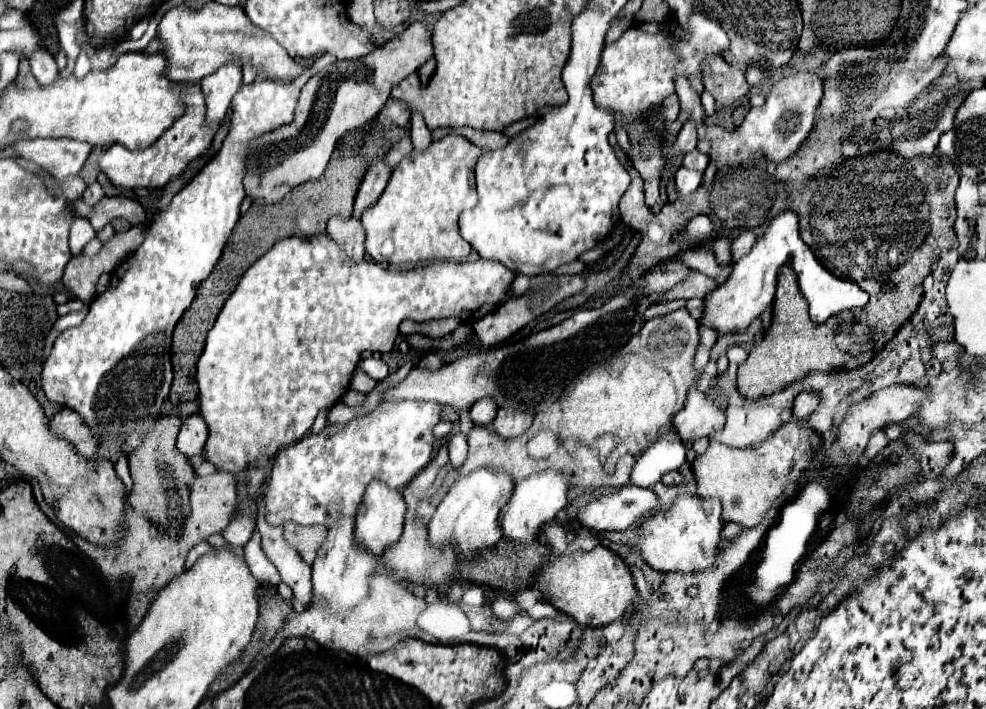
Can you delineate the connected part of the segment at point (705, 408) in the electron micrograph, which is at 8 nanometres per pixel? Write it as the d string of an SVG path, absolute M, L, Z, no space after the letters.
M692 387L684 409L678 411L674 417L674 427L686 443L714 435L724 427L724 419L724 411L714 401L710 401L702 391Z

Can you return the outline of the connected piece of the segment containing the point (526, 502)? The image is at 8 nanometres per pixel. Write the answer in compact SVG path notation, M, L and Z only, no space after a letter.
M548 469L548 471L540 471L540 473L526 477L524 481L520 481L514 487L512 499L500 511L498 521L502 525L502 535L508 541L536 543L540 531L548 525L548 521L552 521L556 517L556 513L566 507L566 503L568 503L566 493L568 493L568 477L564 477L560 471Z

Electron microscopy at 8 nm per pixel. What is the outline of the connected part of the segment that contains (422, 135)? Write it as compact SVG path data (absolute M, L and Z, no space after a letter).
M412 113L410 121L412 121L412 133L410 133L412 145L414 145L416 151L422 151L432 143L432 131L426 127L424 119L420 117L420 113Z

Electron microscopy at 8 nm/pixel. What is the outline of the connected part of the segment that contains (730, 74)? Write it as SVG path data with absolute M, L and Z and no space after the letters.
M710 57L708 67L712 71L712 77L706 77L704 85L706 91L710 91L712 97L716 99L716 111L730 107L736 99L748 93L750 87L740 67L732 67L720 57Z

